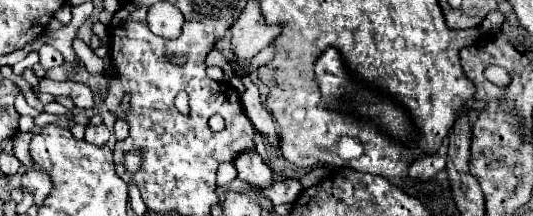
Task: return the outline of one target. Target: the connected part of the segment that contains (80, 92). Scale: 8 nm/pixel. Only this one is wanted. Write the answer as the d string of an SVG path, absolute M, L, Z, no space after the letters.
M41 77L39 79L39 93L51 93L55 97L59 97L59 95L69 97L81 109L93 109L93 105L95 105L93 91L87 85L77 83L77 81L63 81L61 83L61 81L49 81L47 77Z

